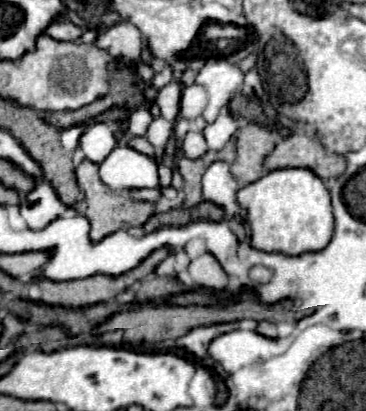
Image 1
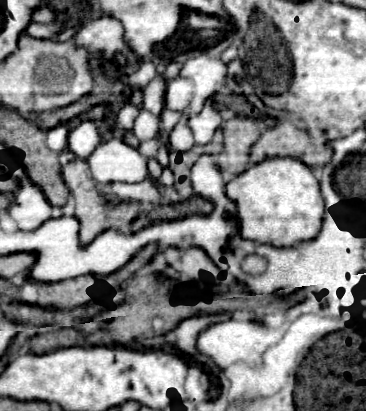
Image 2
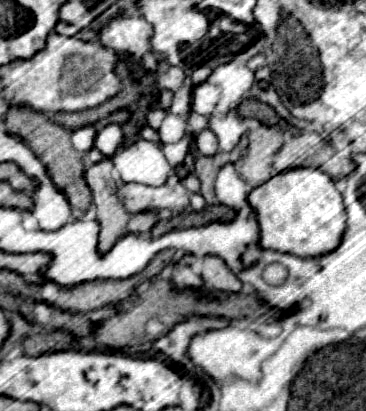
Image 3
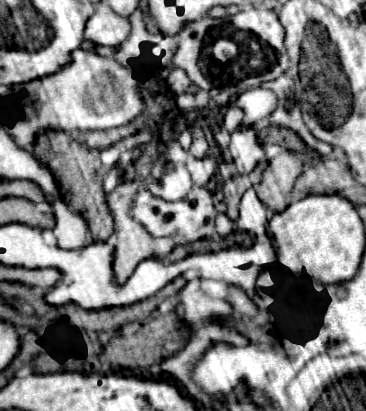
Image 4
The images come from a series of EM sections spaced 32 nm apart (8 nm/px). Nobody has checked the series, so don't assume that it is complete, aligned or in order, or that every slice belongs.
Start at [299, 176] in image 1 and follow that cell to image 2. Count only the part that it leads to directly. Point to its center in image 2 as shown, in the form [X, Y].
[280, 201]

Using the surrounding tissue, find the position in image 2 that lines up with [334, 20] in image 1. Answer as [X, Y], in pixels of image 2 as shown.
[315, 7]

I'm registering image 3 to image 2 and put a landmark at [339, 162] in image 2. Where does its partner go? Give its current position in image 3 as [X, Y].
[363, 175]

